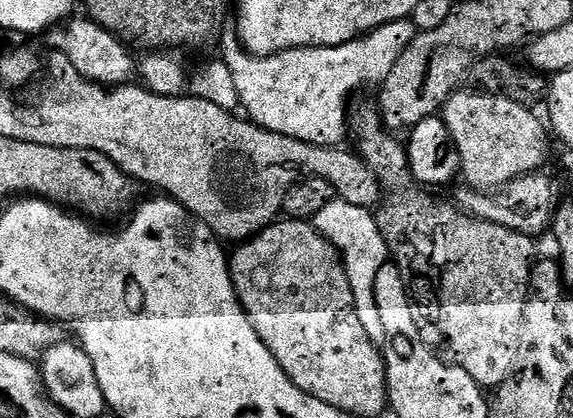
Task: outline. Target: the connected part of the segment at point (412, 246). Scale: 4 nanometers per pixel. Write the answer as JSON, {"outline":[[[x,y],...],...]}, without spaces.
{"outline":[[[363,105],[359,110],[354,110],[353,116],[349,121],[349,129],[353,134],[355,133],[355,145],[363,162],[373,170],[380,179],[380,182],[386,190],[387,194],[382,198],[381,204],[377,209],[377,220],[379,229],[383,232],[383,238],[387,240],[387,247],[390,256],[393,258],[394,264],[398,265],[403,281],[407,284],[407,293],[411,296],[411,310],[413,311],[413,319],[415,326],[419,332],[419,339],[426,342],[428,348],[436,356],[440,356],[443,361],[450,362],[457,367],[461,367],[468,375],[474,379],[481,387],[498,387],[502,385],[503,381],[511,373],[511,368],[515,365],[517,359],[517,351],[519,350],[519,336],[521,335],[521,327],[523,326],[523,312],[527,306],[527,298],[529,290],[531,289],[531,271],[533,262],[536,260],[535,245],[530,236],[525,233],[518,233],[509,227],[501,227],[497,223],[489,223],[482,221],[476,217],[470,217],[469,214],[460,211],[454,204],[448,203],[446,205],[443,201],[438,201],[435,197],[430,197],[426,188],[420,187],[418,184],[413,183],[411,176],[411,164],[407,161],[407,146],[402,140],[398,141],[396,134],[388,130],[387,126],[383,123],[383,118],[376,106]]]}

